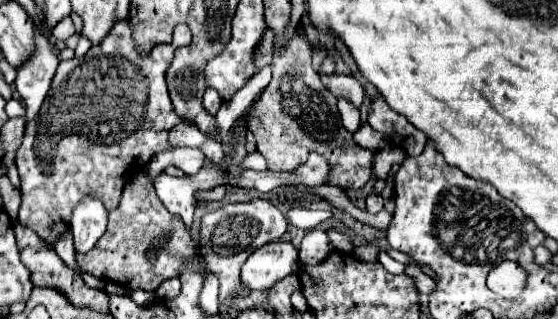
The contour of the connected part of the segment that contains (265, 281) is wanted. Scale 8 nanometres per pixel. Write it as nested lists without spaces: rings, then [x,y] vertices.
[[[272,242],[258,248],[242,268],[242,282],[250,290],[272,288],[278,280],[292,274],[292,262],[298,260],[298,250],[288,242]]]

